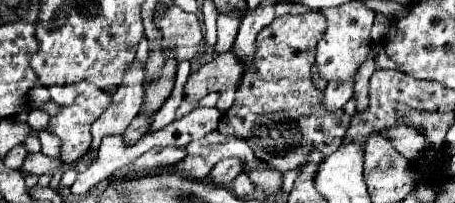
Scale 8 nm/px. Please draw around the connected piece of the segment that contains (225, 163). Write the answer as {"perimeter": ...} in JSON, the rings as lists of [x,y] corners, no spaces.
{"perimeter":[[[229,157],[229,159],[223,159],[219,161],[213,171],[211,171],[211,181],[213,183],[221,183],[221,185],[229,185],[239,173],[245,171],[245,163],[241,159],[235,159],[235,157]]]}

